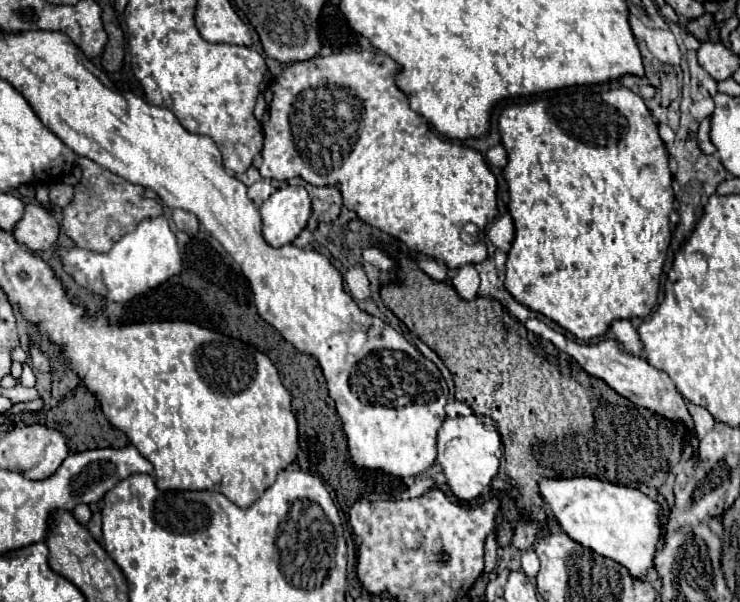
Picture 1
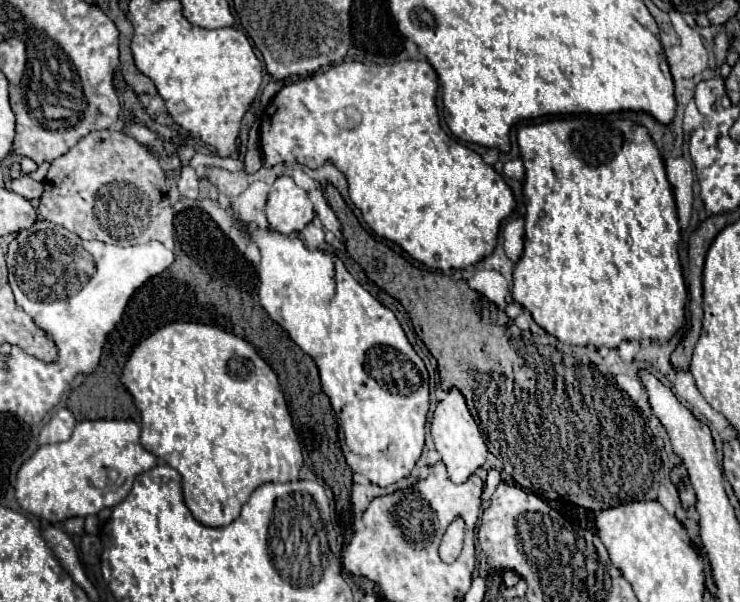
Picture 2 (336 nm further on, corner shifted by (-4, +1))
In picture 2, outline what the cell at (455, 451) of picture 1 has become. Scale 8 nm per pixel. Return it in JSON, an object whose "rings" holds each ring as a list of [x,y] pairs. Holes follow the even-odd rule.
{"rings":[[[451,388],[447,392],[445,400],[441,400],[437,404],[433,418],[431,418],[431,438],[435,442],[437,452],[441,454],[443,464],[447,466],[449,478],[457,484],[467,480],[487,460],[487,444],[485,444],[485,440],[479,432],[479,426],[475,424],[471,412],[463,400],[463,394],[457,388]]]}

